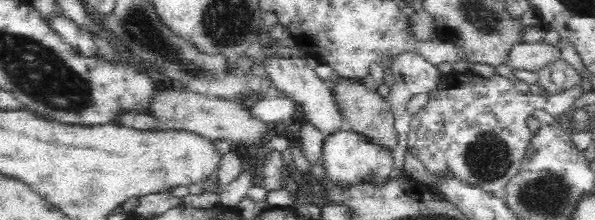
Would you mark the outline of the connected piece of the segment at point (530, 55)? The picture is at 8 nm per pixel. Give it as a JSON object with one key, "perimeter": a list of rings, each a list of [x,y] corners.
{"perimeter":[[[537,42],[513,46],[509,54],[508,66],[510,68],[530,70],[538,72],[546,67],[550,62],[561,60],[561,52],[557,45],[547,44],[547,42]]]}

